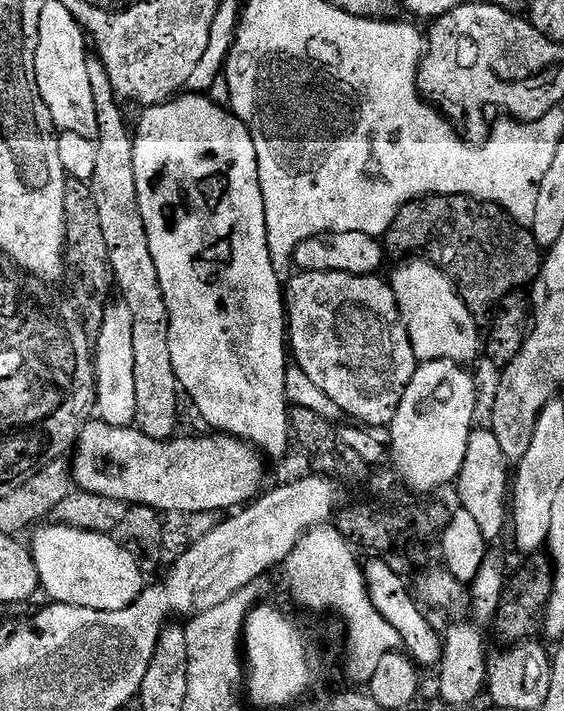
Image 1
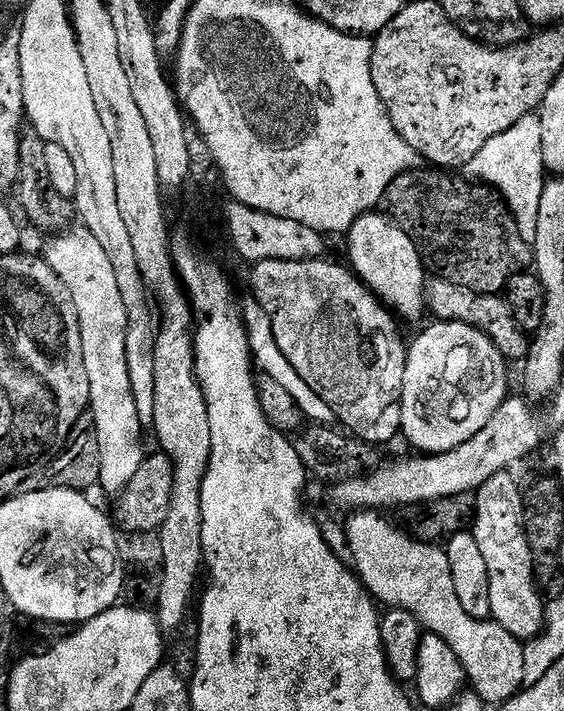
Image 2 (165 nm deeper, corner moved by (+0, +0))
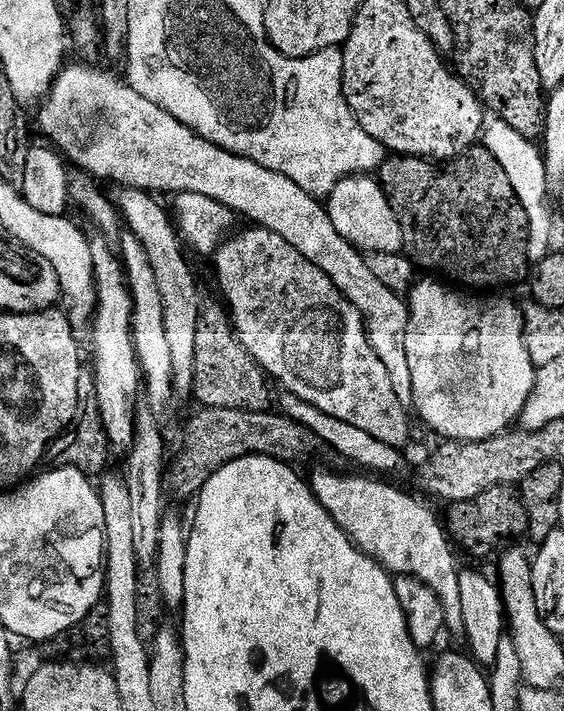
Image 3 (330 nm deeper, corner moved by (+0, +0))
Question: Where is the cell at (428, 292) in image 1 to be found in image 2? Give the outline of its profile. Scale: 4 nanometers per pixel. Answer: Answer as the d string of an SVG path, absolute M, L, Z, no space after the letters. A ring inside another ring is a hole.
M373 210L359 216L347 232L347 263L364 284L379 296L381 303L391 309L401 321L420 320L428 312L424 263L408 235L391 223L387 215L379 216L380 214Z

